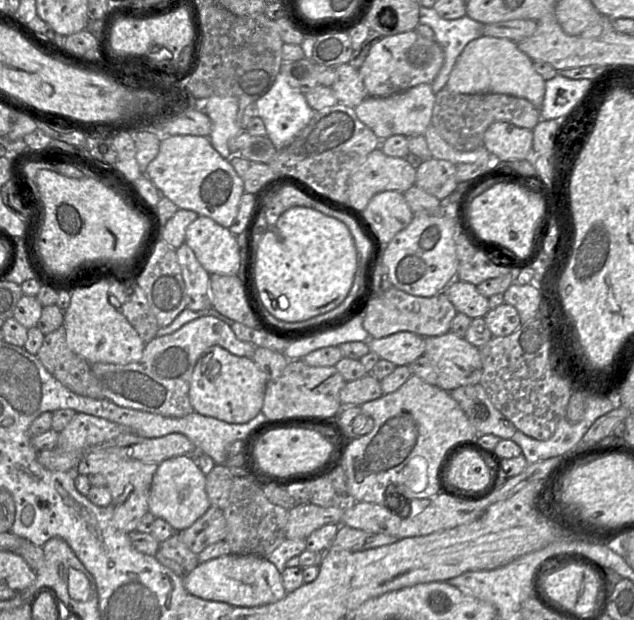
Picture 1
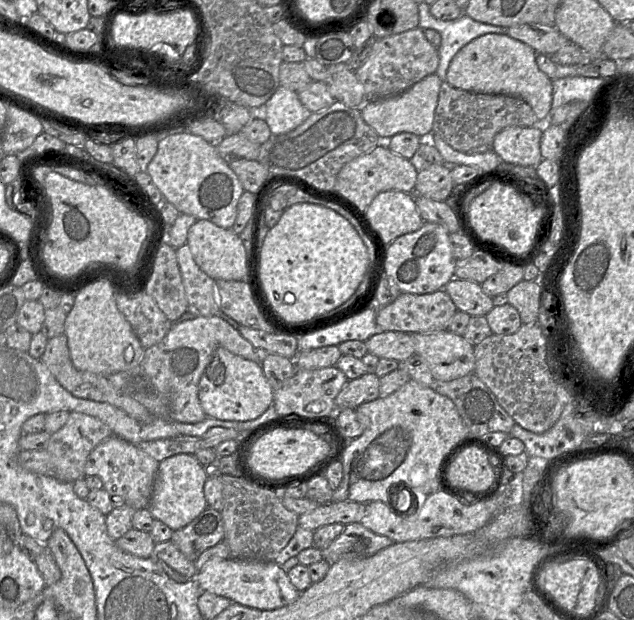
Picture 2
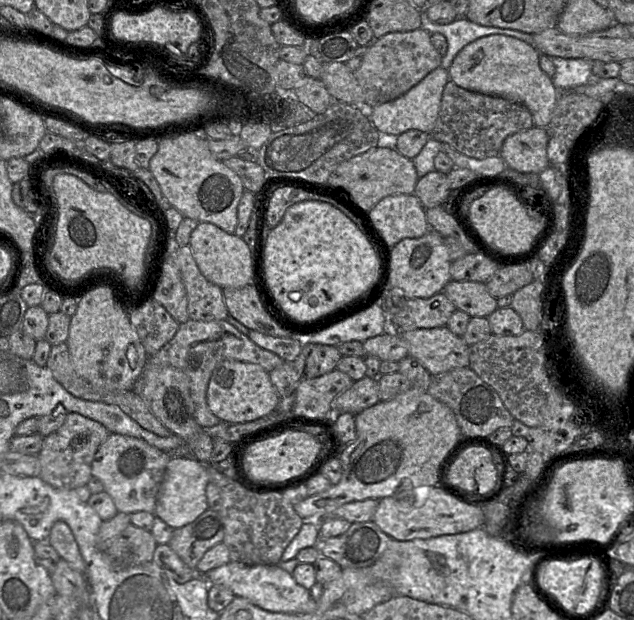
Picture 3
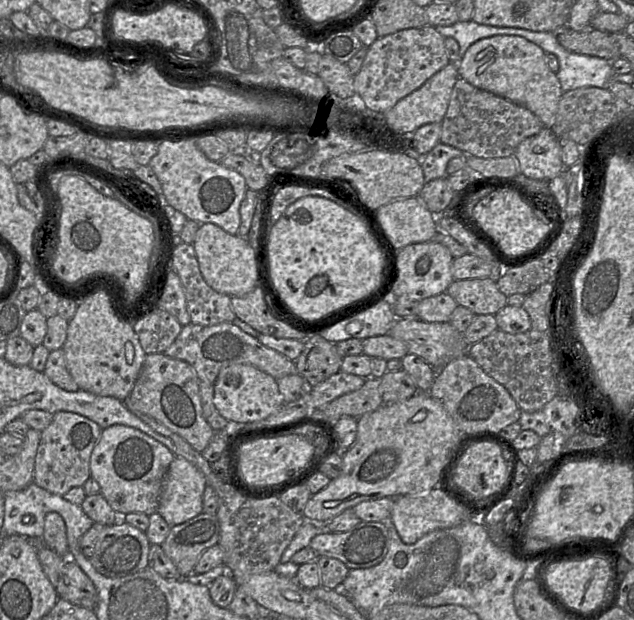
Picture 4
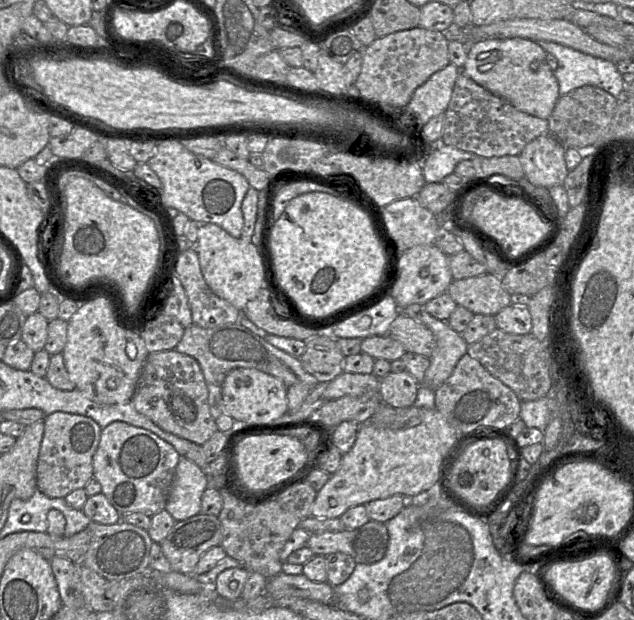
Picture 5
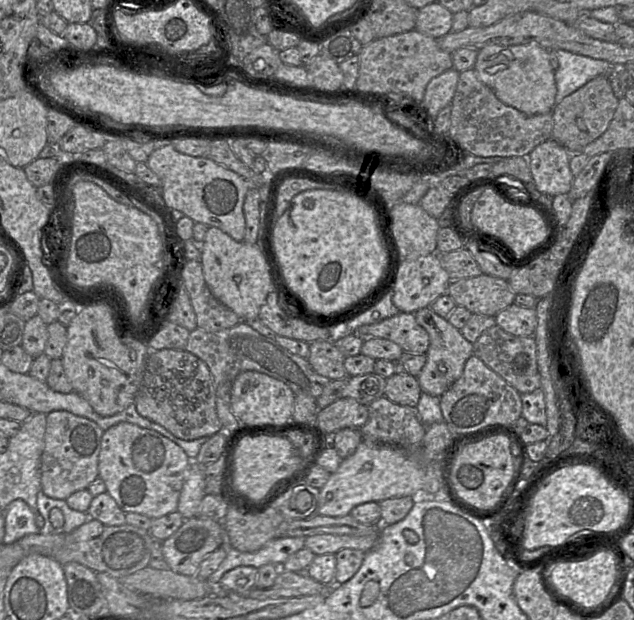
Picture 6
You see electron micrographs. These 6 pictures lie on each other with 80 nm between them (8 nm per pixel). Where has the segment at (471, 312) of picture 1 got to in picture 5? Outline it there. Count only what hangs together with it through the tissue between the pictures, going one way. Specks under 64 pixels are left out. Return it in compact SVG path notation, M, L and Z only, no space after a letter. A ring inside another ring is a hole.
M493 273L453 280L446 293L474 315L495 316L511 305L511 294L503 287L500 275Z

